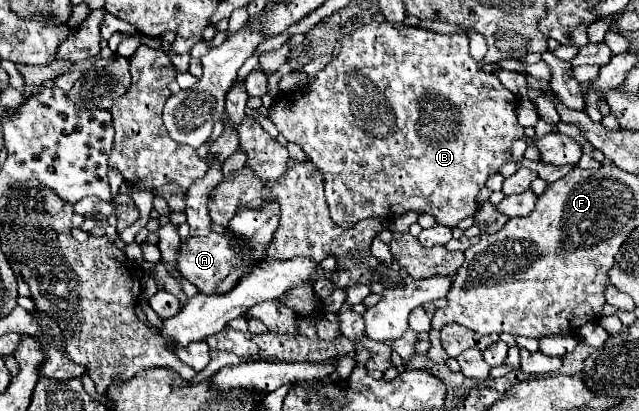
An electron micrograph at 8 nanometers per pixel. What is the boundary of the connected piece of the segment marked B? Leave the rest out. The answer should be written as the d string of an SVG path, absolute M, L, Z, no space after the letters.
M371 21L355 31L347 33L341 41L341 51L339 55L321 69L315 79L305 85L303 89L291 91L291 93L281 93L275 105L269 109L269 119L277 125L279 133L291 141L297 143L309 157L315 161L315 165L321 169L325 175L325 195L327 203L331 209L331 219L337 225L343 225L345 229L351 229L361 219L369 217L395 217L407 213L407 211L421 211L421 213L431 213L441 225L447 227L457 227L457 223L477 211L477 193L483 189L485 181L499 171L501 165L511 161L511 143L517 137L523 137L523 127L517 123L517 109L519 99L503 87L499 77L485 73L479 69L477 61L469 53L469 37L465 33L453 33L453 35L441 35L435 31L427 31L421 27L407 27L403 23L389 23L389 21Z

